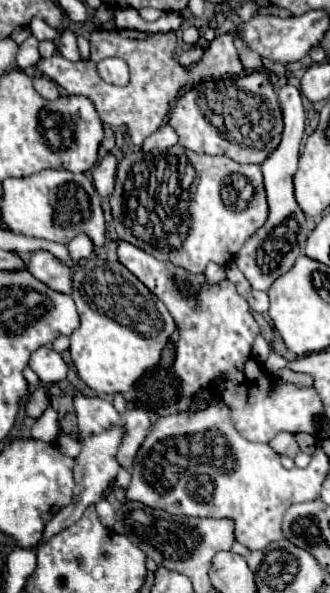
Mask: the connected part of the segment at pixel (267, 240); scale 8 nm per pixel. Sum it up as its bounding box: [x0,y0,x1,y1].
[236,85,310,291]

